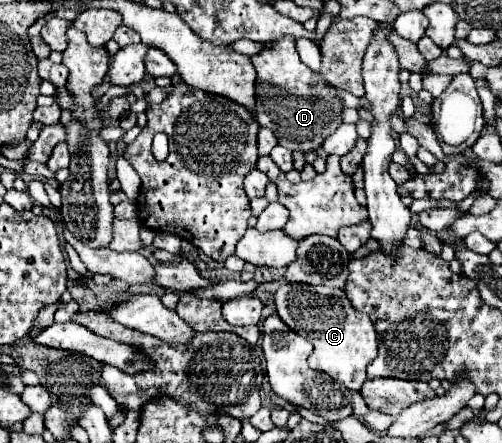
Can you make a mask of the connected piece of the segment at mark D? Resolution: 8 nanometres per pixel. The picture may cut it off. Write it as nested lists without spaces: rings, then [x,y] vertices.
[[[286,37],[270,43],[266,51],[252,57],[258,73],[256,81],[256,111],[254,117],[260,127],[270,129],[278,143],[290,151],[318,151],[326,137],[330,137],[342,125],[342,101],[338,91],[304,65],[298,57],[294,39]]]

